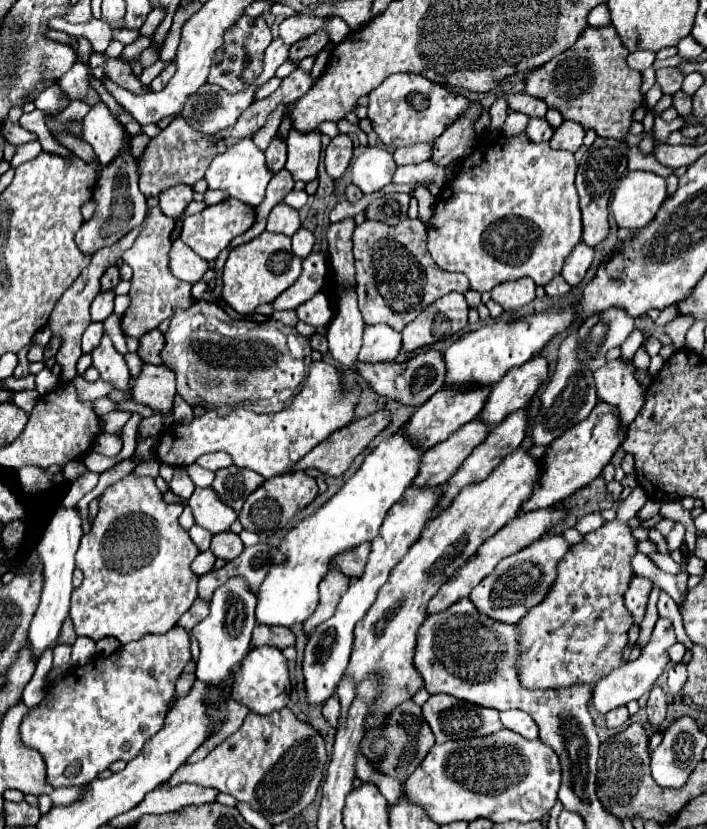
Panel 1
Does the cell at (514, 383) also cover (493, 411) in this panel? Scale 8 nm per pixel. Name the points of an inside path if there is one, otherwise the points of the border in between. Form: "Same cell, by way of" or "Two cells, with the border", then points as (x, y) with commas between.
Same cell, by way of (507, 397)

